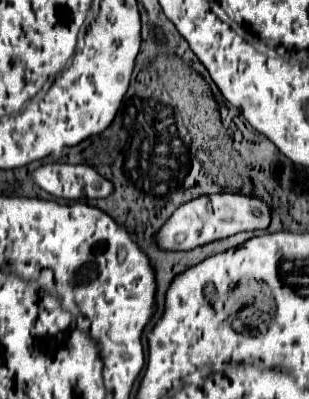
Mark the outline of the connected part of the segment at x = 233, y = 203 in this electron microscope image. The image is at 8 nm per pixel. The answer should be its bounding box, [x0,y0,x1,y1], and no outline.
[158,192,270,250]

